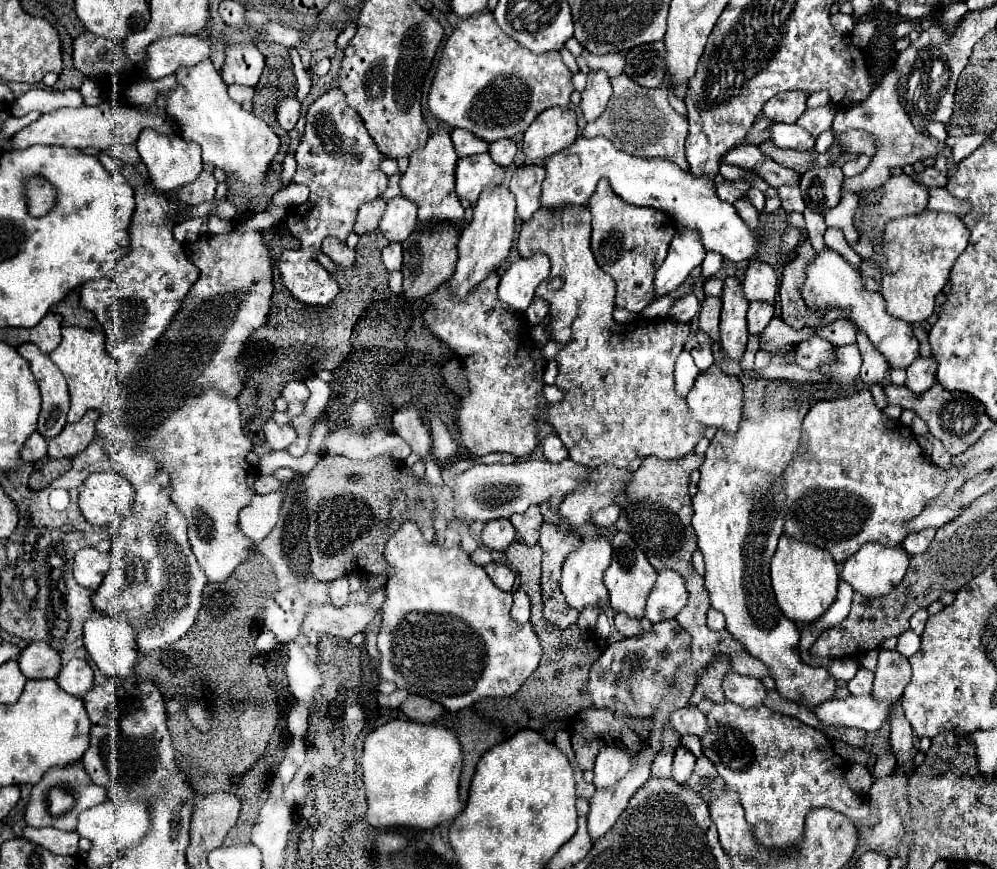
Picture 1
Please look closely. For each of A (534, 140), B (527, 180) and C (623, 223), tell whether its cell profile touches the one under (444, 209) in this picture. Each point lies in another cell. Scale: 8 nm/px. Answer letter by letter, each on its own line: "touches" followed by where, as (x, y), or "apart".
A: apart
B: apart
C: apart

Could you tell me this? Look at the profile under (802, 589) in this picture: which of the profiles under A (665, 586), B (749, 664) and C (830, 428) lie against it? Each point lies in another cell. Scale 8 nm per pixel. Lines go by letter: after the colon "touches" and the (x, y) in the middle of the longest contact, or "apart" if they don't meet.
A: apart
B: apart
C: touches (814, 545)

